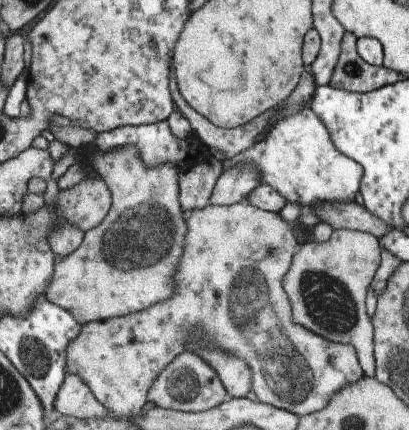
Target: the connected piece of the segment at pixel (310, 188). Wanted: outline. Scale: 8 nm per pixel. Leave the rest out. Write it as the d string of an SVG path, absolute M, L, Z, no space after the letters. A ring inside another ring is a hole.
M310 104L305 105L297 112L281 114L267 130L263 140L250 146L239 154L222 160L222 169L227 171L236 166L254 167L258 172L258 181L261 185L269 185L276 190L285 200L286 204L297 204L300 208L298 219L295 223L303 229L311 230L323 222L314 211L316 205L321 203L351 203L355 202L355 194L360 191L360 182L364 175L363 167L351 157L345 156L332 141L328 126L314 113Z

